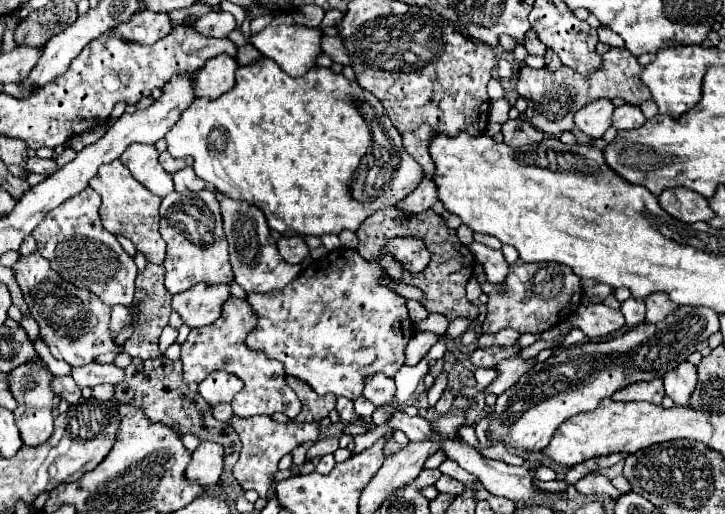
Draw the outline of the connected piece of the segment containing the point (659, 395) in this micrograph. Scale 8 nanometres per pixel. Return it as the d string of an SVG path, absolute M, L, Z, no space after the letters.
M662 379L632 383L632 385L616 391L616 395L612 395L612 399L616 399L616 401L648 401L648 403L660 405L664 399Z

